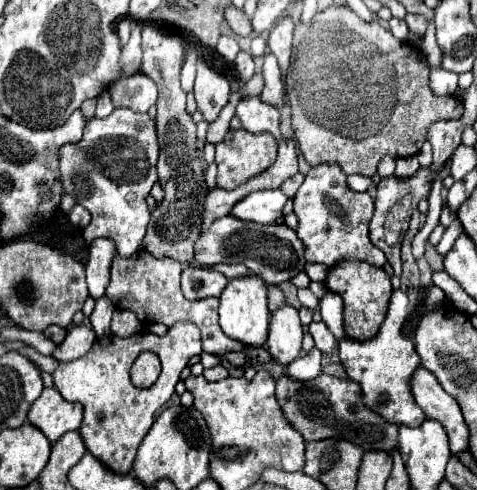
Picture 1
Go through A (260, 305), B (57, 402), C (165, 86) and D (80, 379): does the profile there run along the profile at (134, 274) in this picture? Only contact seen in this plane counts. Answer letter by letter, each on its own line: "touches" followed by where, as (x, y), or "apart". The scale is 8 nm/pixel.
A: touches (222, 329)
B: apart
C: touches (162, 257)
D: touches (196, 325)

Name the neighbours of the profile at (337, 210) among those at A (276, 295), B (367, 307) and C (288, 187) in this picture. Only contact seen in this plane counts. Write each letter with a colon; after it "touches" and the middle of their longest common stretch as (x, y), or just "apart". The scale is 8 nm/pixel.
A: apart
B: touches (358, 259)
C: touches (299, 187)

